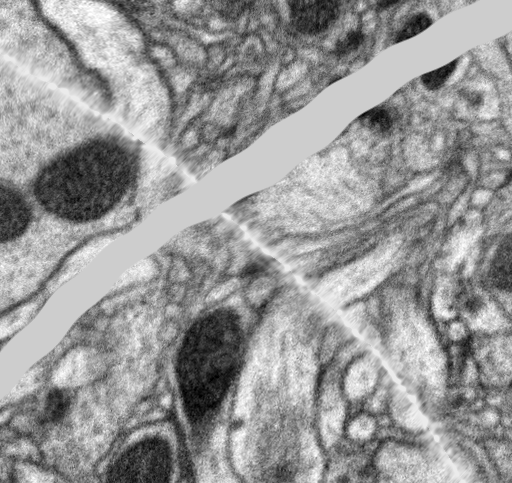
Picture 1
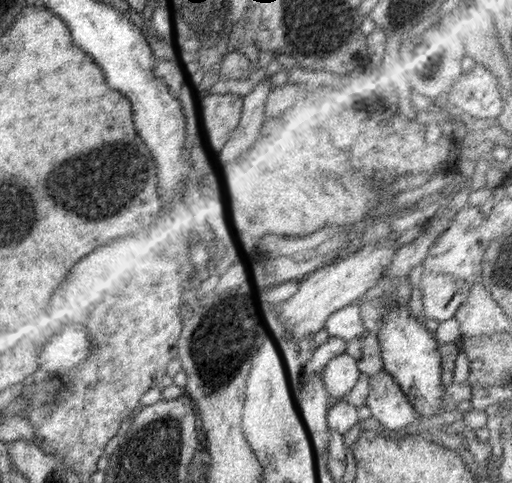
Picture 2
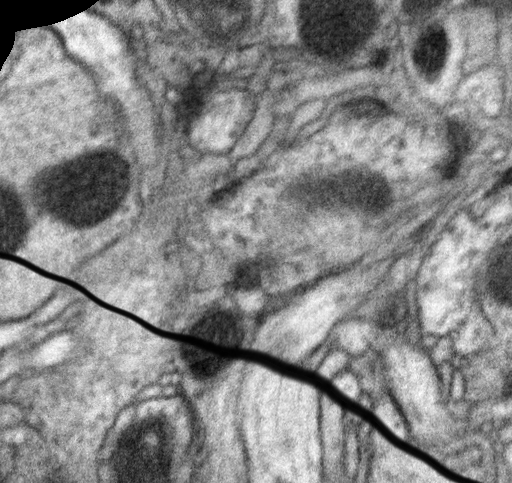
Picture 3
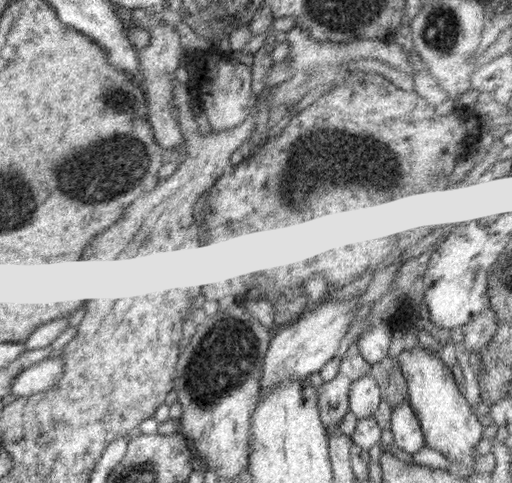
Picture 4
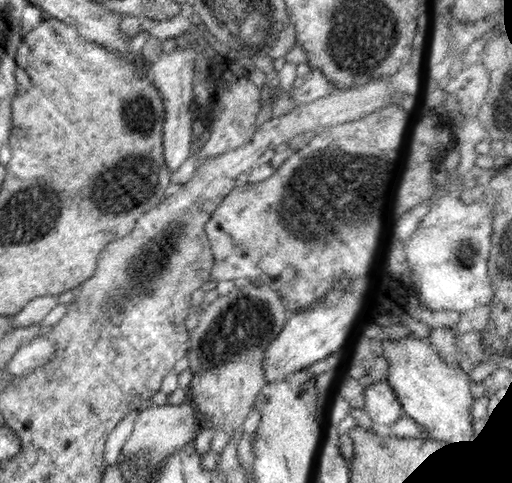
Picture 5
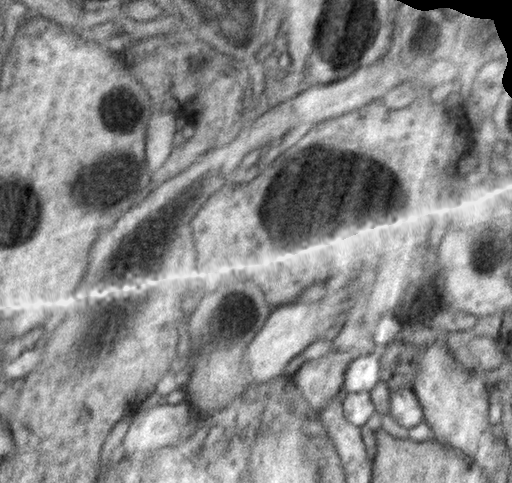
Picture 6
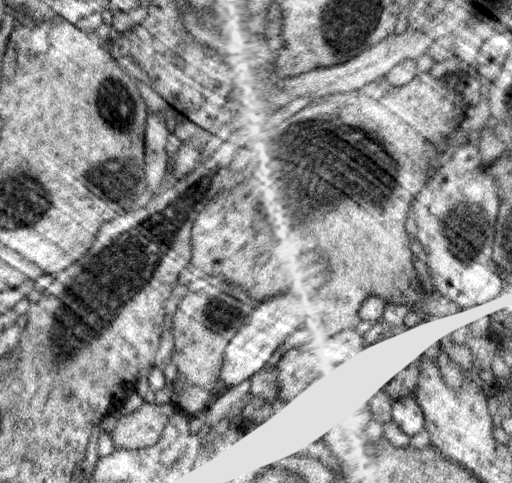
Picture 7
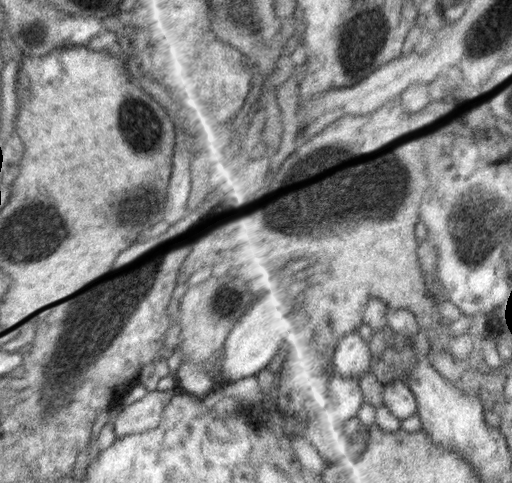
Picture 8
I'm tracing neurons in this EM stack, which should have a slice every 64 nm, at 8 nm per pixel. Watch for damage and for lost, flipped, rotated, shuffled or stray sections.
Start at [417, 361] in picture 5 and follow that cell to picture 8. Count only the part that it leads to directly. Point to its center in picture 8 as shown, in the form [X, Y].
[454, 418]

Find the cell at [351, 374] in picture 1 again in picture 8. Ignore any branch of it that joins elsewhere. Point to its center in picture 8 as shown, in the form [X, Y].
[354, 357]

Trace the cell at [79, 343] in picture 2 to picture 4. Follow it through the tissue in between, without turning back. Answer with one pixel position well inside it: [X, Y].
[46, 374]

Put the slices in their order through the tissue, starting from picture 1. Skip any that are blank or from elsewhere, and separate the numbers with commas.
1, 2, 3, 4, 5, 6, 7, 8

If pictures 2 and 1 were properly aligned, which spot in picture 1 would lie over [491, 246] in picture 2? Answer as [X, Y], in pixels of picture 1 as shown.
[493, 244]

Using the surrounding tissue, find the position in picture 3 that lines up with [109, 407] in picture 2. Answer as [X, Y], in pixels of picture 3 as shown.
[106, 400]

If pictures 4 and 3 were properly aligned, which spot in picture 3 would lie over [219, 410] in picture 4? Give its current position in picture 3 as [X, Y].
[218, 374]

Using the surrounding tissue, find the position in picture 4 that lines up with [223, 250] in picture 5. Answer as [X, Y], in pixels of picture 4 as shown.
[215, 230]

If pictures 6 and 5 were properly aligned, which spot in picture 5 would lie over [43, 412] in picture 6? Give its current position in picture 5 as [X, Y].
[47, 411]

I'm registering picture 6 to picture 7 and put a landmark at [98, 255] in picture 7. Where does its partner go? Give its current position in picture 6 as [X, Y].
[100, 270]

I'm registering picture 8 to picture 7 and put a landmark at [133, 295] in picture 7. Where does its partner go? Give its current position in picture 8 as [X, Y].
[136, 303]

